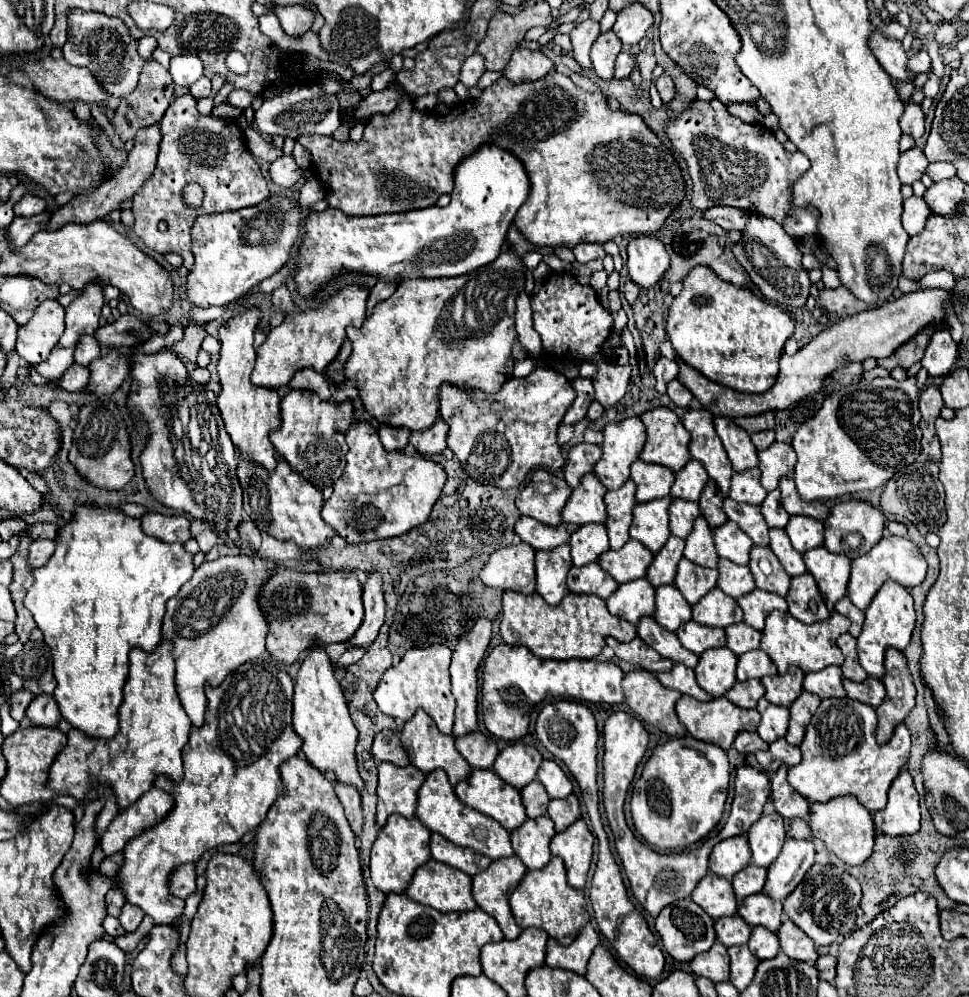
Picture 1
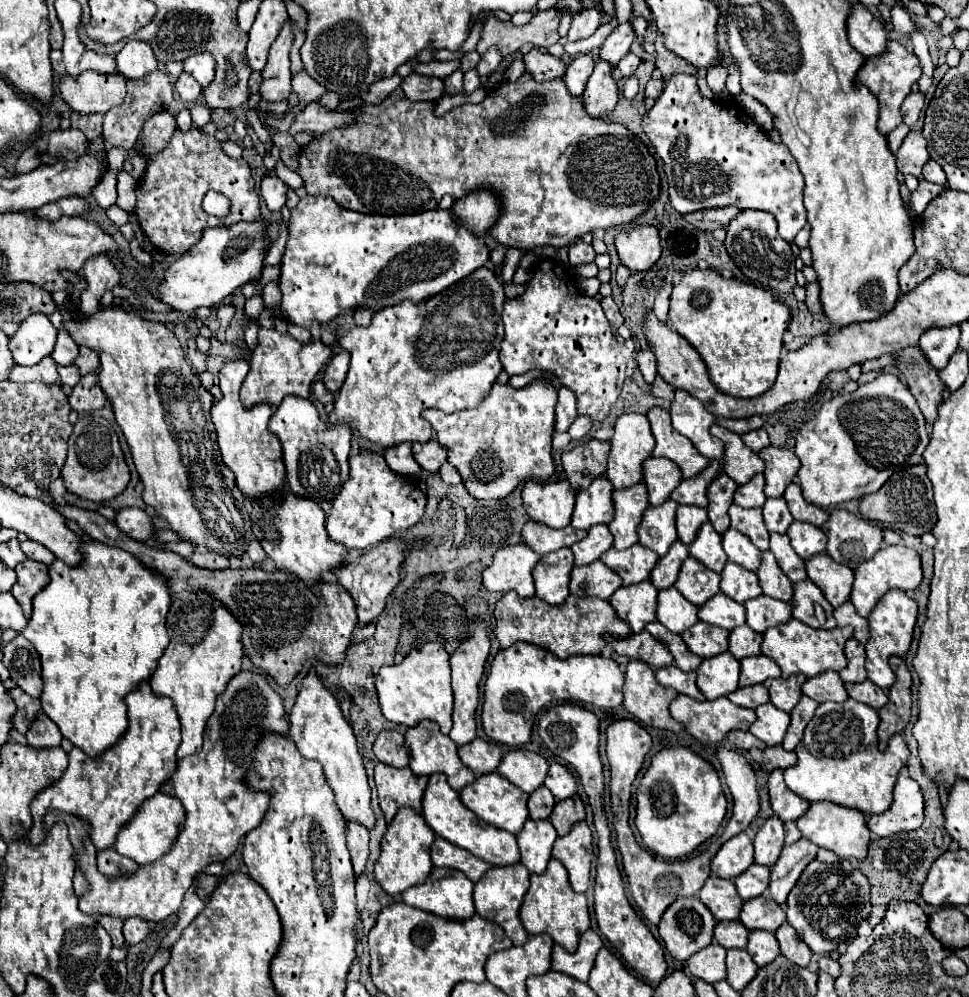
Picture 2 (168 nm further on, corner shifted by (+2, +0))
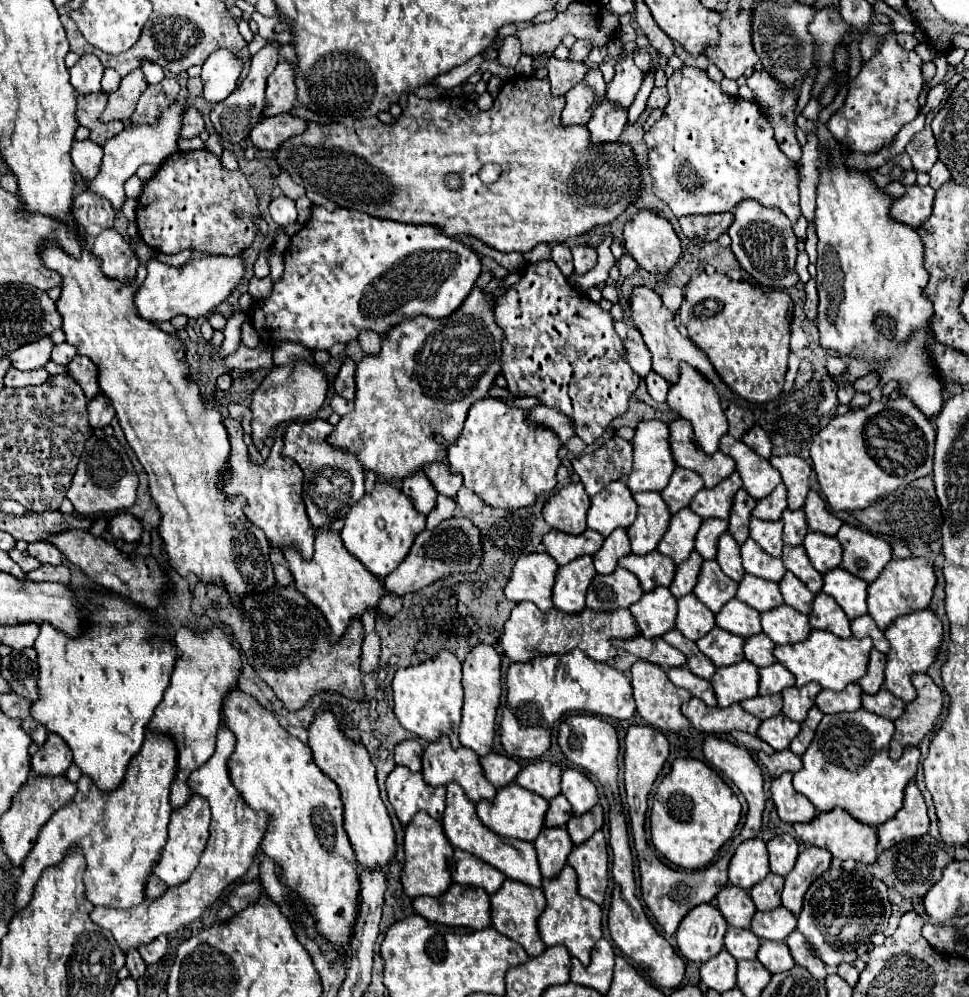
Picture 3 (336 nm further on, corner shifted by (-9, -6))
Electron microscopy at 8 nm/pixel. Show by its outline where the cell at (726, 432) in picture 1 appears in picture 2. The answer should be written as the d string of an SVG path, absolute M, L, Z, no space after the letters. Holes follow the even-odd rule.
M712 424L710 428L712 436L720 438L724 442L724 456L722 456L722 470L728 474L738 486L748 482L754 474L764 472L764 462L754 454L738 434L732 434L730 430L724 430L718 424Z

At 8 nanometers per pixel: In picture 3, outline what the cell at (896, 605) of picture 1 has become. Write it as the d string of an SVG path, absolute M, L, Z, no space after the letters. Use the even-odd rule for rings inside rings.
M929 608L909 612L909 616L897 618L885 630L885 638L891 644L891 650L887 654L887 664L885 664L885 688L891 694L895 694L897 698L901 698L903 702L915 700L917 694L915 694L915 688L911 684L911 674L913 672L927 672L927 668L935 660L937 648L941 644L941 636L943 636L941 620Z

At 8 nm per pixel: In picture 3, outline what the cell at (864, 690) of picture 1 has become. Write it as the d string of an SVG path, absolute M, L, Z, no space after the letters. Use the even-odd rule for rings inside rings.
M881 688L877 694L863 694L863 708L871 710L873 714L879 714L883 718L895 720L903 714L905 702L895 698L891 692Z

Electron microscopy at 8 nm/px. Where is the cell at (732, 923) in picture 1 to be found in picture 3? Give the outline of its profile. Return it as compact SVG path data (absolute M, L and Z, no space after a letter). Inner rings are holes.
M729 926L727 934L725 934L725 948L737 960L741 960L741 958L753 960L759 950L759 938L751 930Z

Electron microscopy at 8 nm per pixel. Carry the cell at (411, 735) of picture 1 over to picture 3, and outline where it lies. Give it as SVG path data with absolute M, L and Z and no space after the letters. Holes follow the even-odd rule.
M439 736L439 740L431 742L431 744L425 748L421 774L423 774L425 782L431 784L431 786L439 786L439 784L445 786L445 784L449 784L449 782L457 782L457 784L465 790L465 794L467 794L467 798L469 798L471 802L493 800L493 798L495 798L495 792L497 792L497 788L495 788L493 784L489 784L487 778L483 776L483 768L481 768L481 764L479 764L479 756L477 756L475 752L463 748L463 746L461 746L459 750L455 750L455 748L451 746L451 742L447 740L447 736Z

